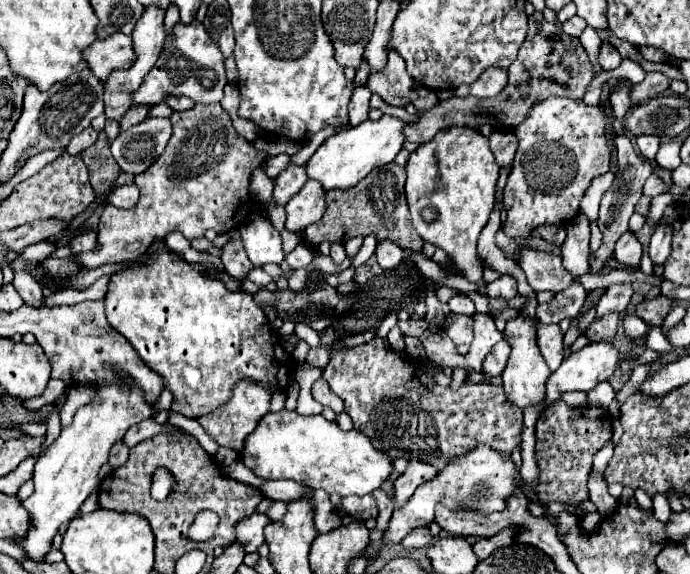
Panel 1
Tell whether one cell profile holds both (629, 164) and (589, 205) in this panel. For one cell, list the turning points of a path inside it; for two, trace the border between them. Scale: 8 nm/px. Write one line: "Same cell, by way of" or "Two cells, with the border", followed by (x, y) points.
Two cells, with the border (597, 222), (602, 198), (604, 198), (604, 194), (613, 184), (615, 174)

